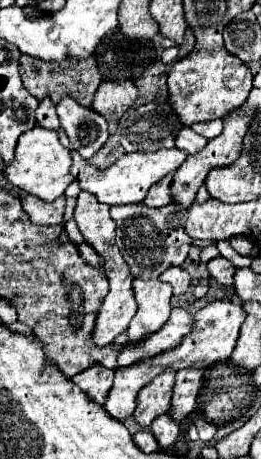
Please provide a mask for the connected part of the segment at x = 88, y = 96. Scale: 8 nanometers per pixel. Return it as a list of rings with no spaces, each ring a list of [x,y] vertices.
[[[20,55],[20,77],[22,77],[24,87],[36,99],[50,97],[54,103],[58,103],[58,99],[62,95],[70,95],[84,107],[90,107],[94,91],[98,89],[100,81],[102,81],[102,75],[100,75],[100,71],[96,67],[94,55],[90,55],[88,59],[64,59],[62,63],[42,61],[42,59],[34,59],[30,55]]]

